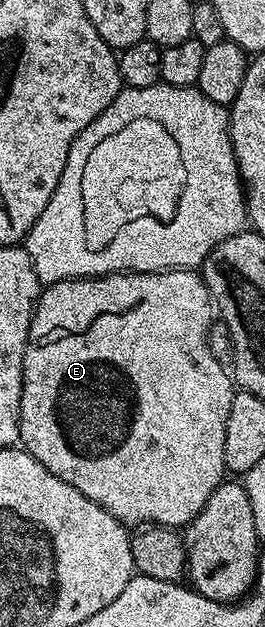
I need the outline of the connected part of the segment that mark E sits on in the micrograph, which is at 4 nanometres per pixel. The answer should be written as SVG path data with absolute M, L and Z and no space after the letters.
M171 268L169 272L114 272L110 276L91 276L85 280L61 280L55 284L45 285L38 297L38 305L34 308L34 317L30 323L30 333L28 334L28 342L24 350L22 393L20 394L20 426L18 427L21 447L25 448L28 454L32 454L32 458L40 461L45 468L52 470L52 474L56 474L64 482L68 482L68 486L80 490L80 494L84 494L92 502L96 502L104 510L108 510L122 524L127 526L159 524L162 528L172 528L175 530L189 524L192 518L196 518L196 514L200 514L204 502L208 502L208 498L212 498L216 486L223 483L224 477L228 472L226 459L224 458L224 438L226 437L228 410L232 410L232 398L236 391L236 384L228 371L227 365L225 368L214 357L214 352L210 349L209 342L206 341L210 336L210 323L213 322L214 316L216 320L216 308L212 303L212 297L206 288L205 282L202 281L201 275L197 271L185 268Z

